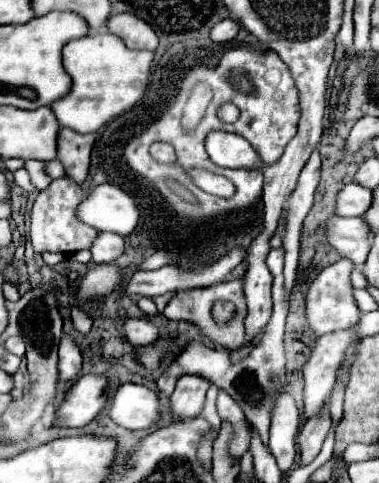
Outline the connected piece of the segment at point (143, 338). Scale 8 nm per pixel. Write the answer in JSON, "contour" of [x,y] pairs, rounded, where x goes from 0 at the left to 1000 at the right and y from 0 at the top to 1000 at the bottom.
{"contour":[[[340,658],[330,667],[330,696],[346,712],[361,712],[361,716],[383,716],[383,712],[404,712],[420,696],[420,683],[383,658]]]}

